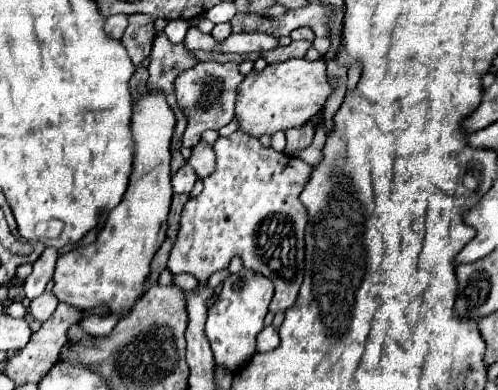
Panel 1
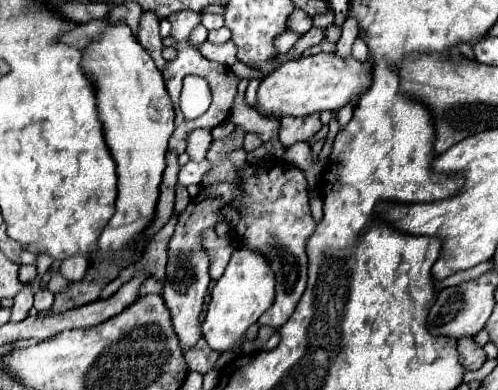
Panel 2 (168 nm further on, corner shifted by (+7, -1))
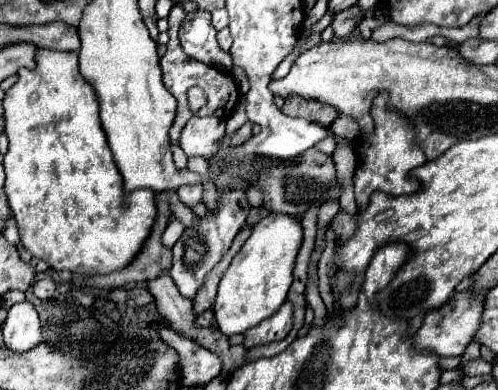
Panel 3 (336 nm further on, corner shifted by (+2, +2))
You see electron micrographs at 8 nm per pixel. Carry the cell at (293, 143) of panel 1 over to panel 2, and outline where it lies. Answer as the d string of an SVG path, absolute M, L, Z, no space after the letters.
M312 114L308 118L282 118L280 122L282 122L282 126L278 132L278 140L286 148L296 144L296 142L310 140L322 126L318 114Z

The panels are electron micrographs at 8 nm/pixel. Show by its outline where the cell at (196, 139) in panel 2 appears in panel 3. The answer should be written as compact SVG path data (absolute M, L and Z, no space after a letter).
M211 115L211 117L193 117L183 127L179 145L187 153L187 157L207 157L213 155L219 147L219 141L225 135L225 121Z

